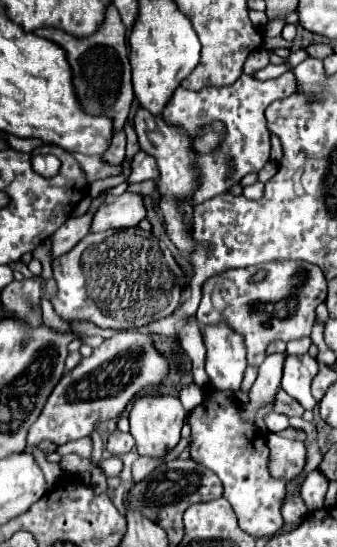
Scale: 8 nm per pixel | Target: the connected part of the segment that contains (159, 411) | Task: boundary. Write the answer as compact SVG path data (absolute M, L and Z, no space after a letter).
M140 397L136 399L132 413L130 413L130 433L136 441L136 451L140 457L154 457L154 459L162 459L166 457L166 453L170 453L178 441L180 441L180 429L184 425L186 419L186 411L180 403L180 399L176 397Z

